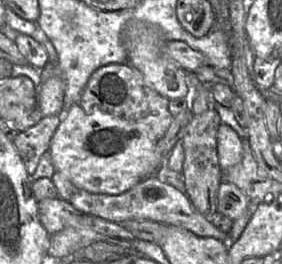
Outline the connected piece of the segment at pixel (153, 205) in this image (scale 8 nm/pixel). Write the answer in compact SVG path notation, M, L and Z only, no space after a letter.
M154 176L142 179L120 194L92 193L77 189L68 202L84 214L99 216L120 224L128 220L152 220L168 226L184 228L201 237L213 237L228 244L228 233L218 229L210 219L200 214L185 193Z

